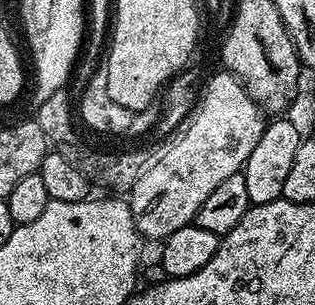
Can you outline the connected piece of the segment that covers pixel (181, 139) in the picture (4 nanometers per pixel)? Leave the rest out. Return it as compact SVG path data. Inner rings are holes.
M221 73L212 75L206 87L204 82L192 117L173 139L175 142L165 147L166 158L161 155L158 166L146 177L137 179L128 192L130 211L143 239L165 240L172 232L191 225L197 219L200 204L208 200L216 184L239 173L248 156L252 156L256 140L260 140L263 111L250 99L235 75Z

